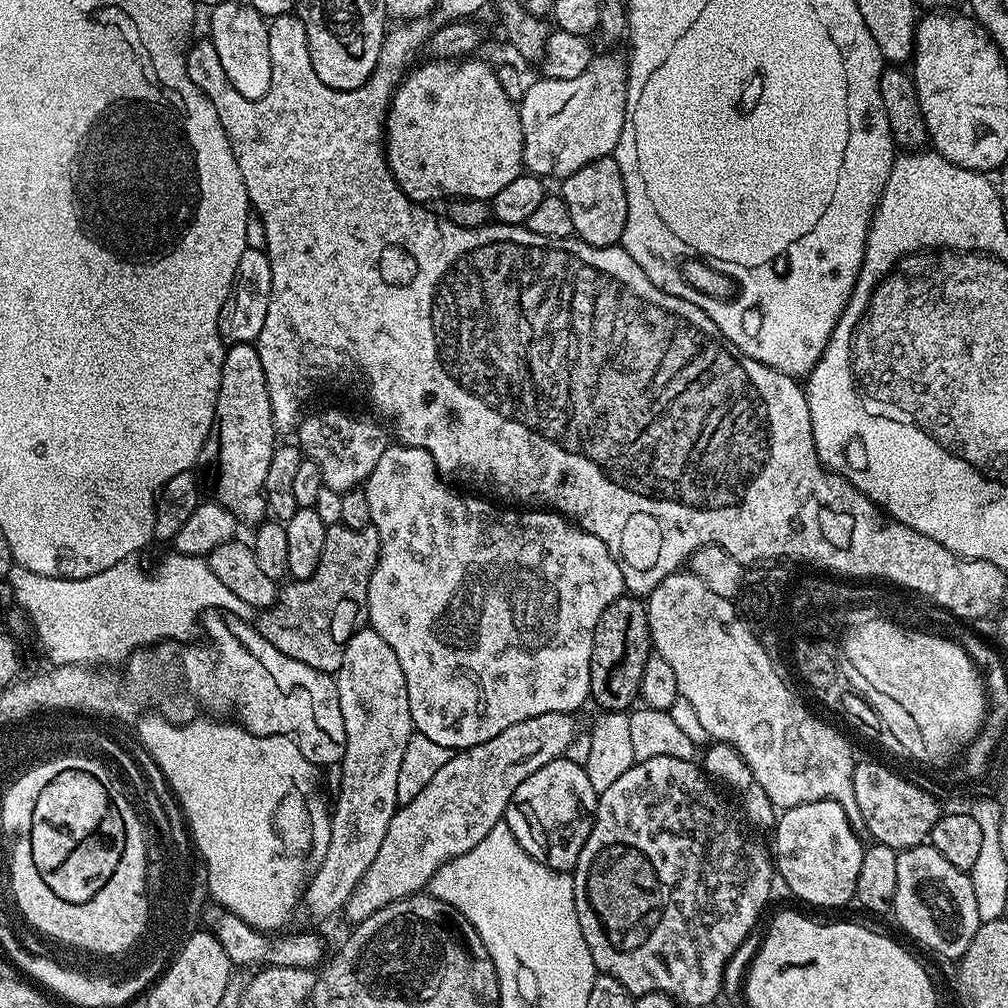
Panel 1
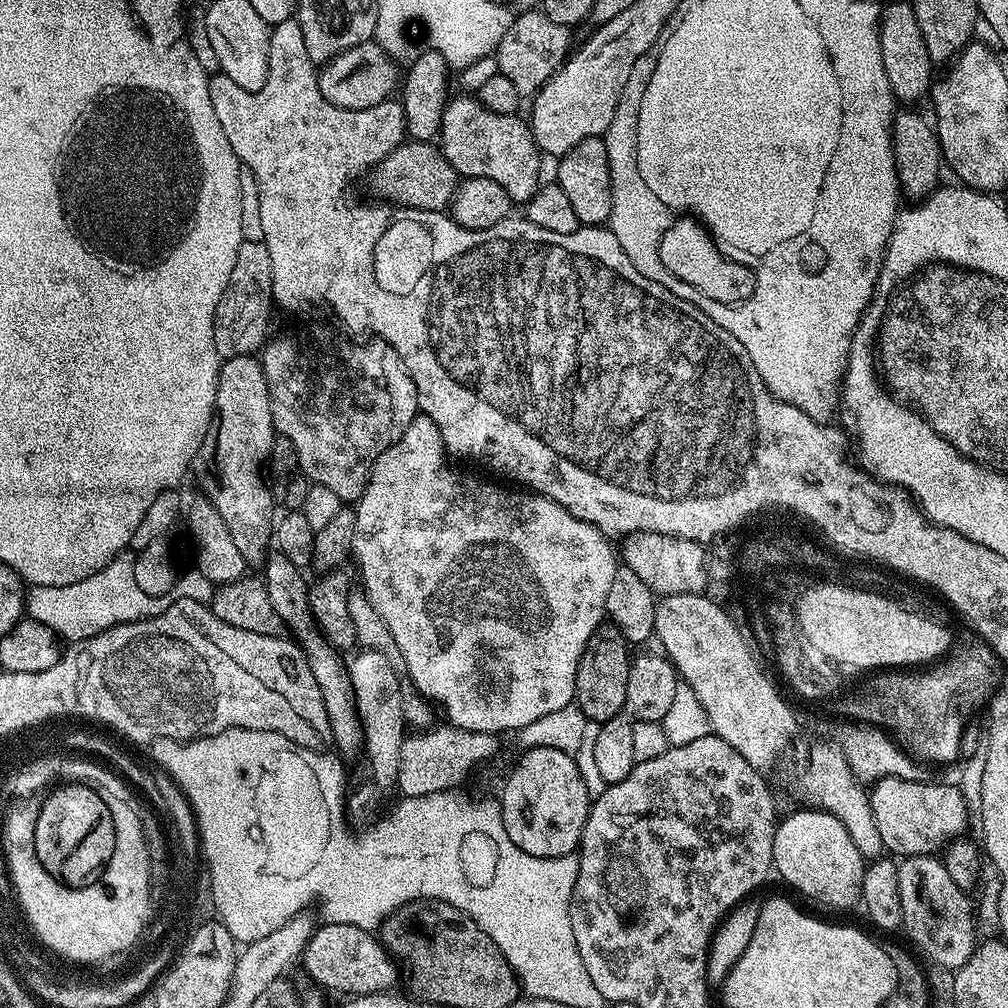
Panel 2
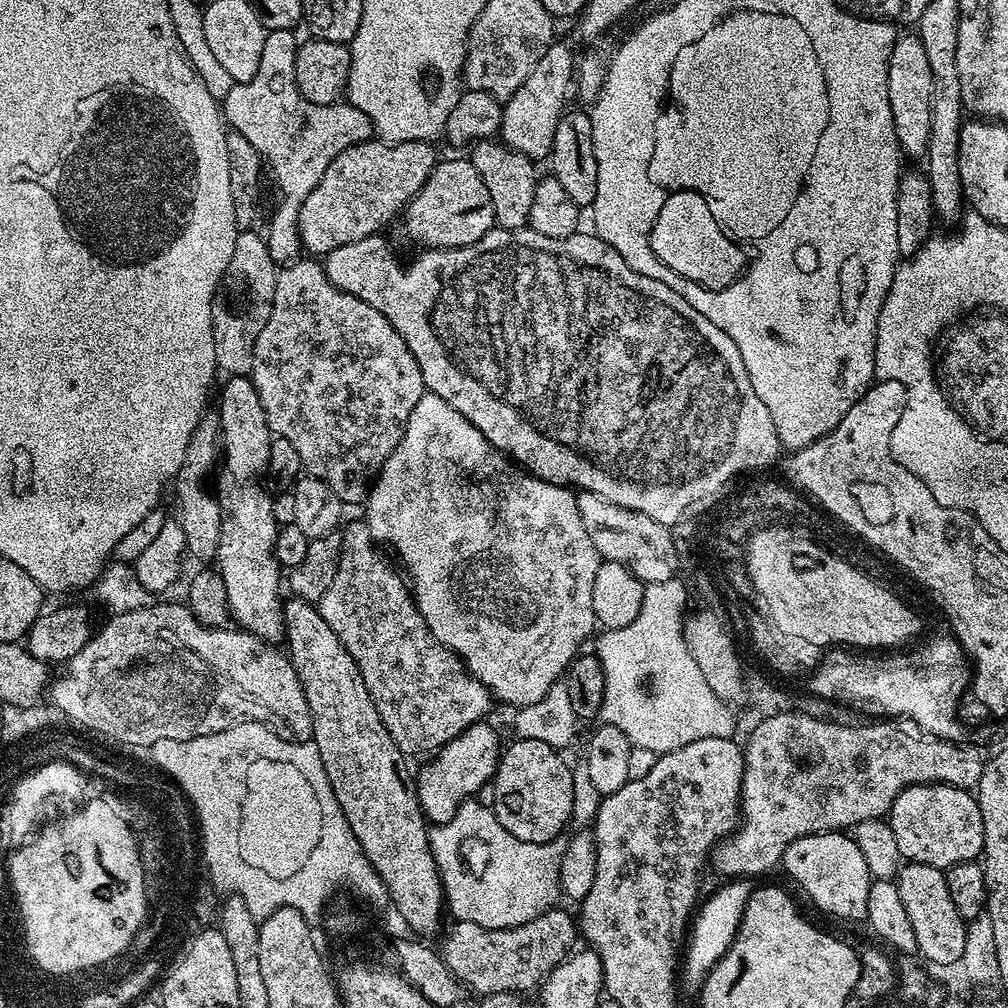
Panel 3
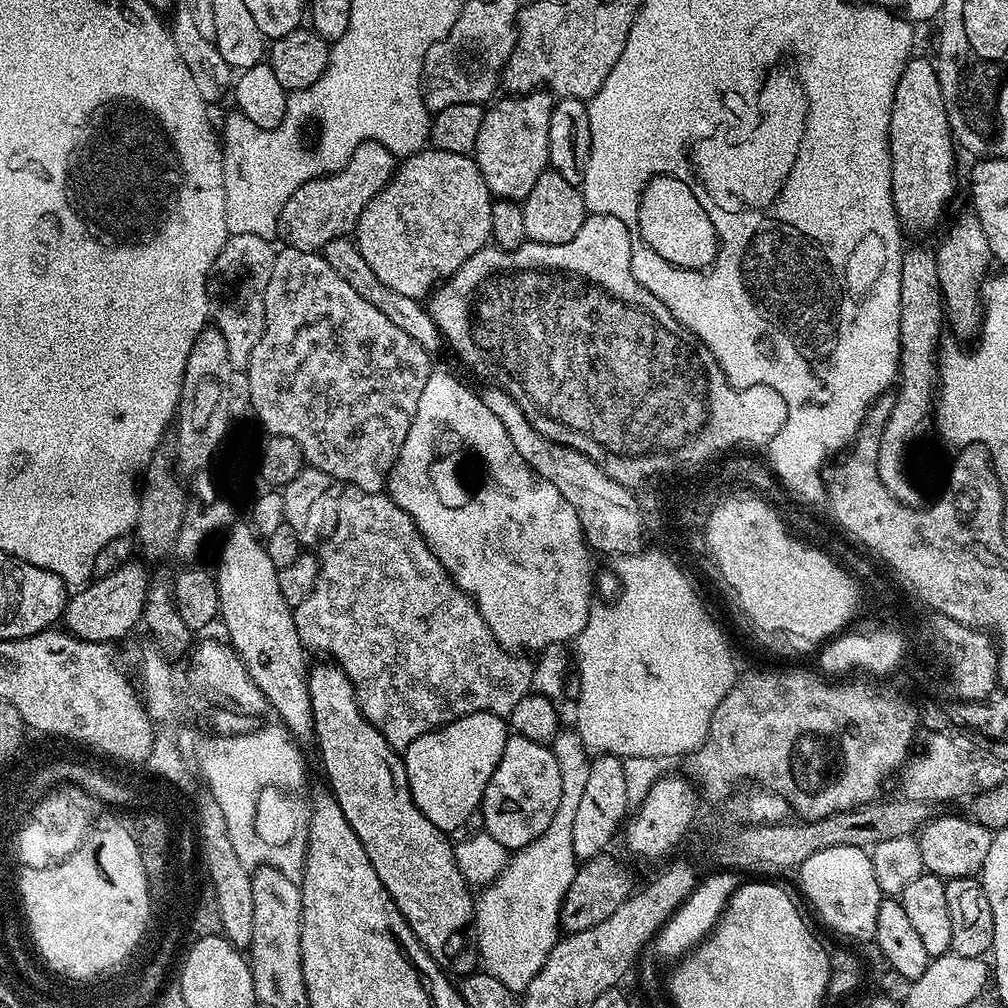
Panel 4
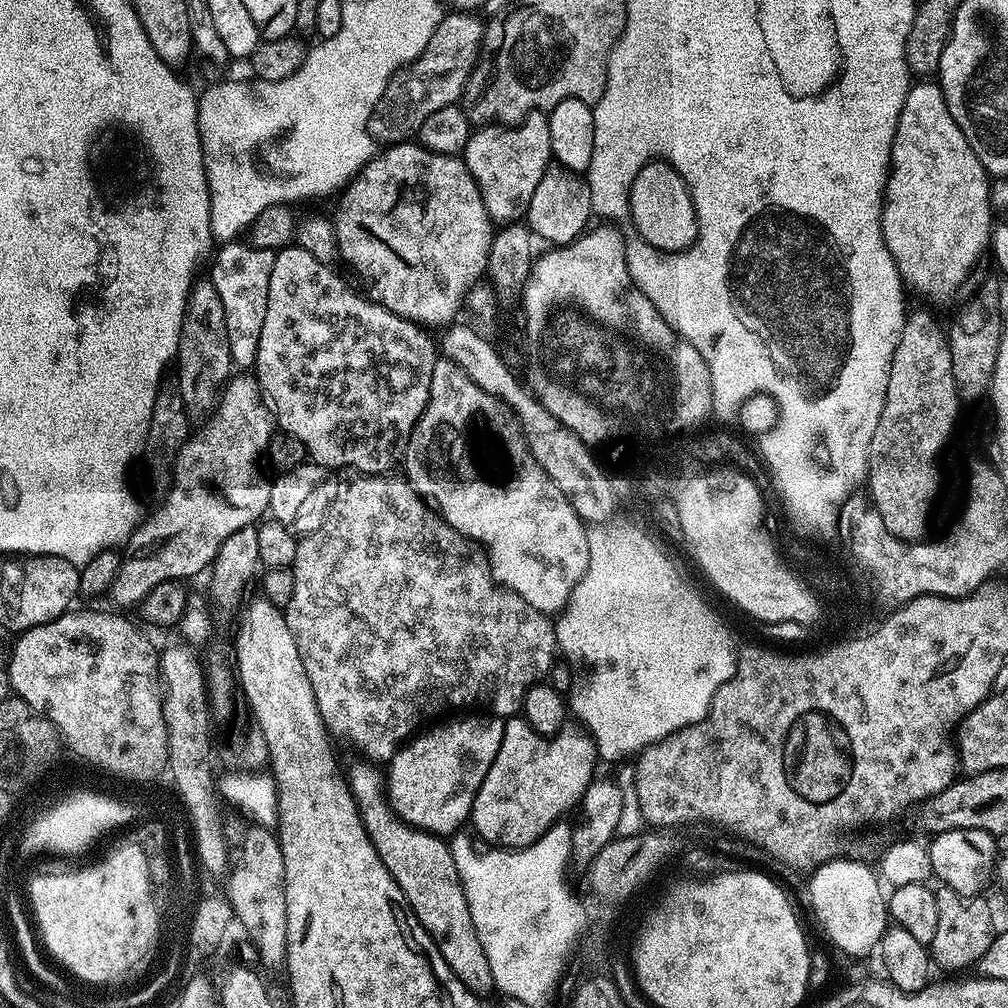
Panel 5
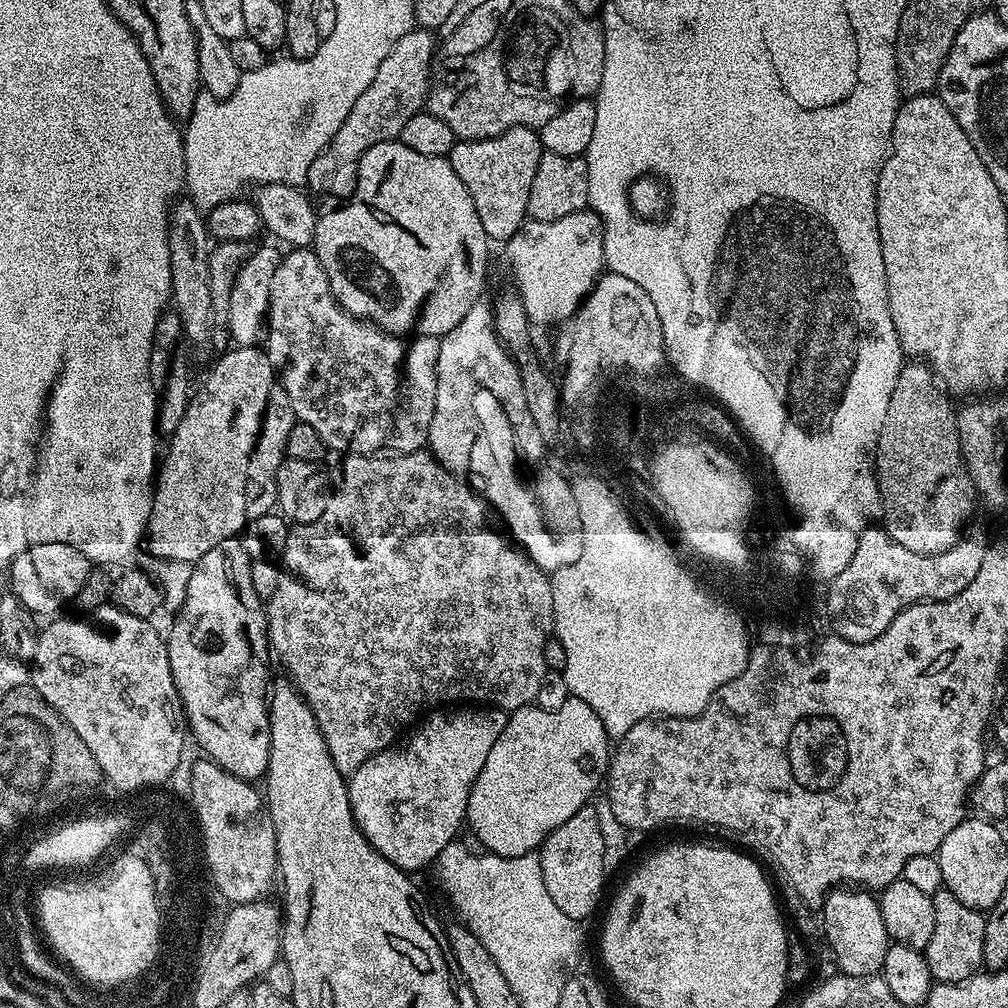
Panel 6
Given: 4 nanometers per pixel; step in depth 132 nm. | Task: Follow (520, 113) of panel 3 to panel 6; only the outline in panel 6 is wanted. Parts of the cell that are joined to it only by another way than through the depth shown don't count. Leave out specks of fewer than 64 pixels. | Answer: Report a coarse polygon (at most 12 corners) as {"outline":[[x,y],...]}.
{"outline":[[539,131],[457,139],[446,158],[489,241],[526,223]]}

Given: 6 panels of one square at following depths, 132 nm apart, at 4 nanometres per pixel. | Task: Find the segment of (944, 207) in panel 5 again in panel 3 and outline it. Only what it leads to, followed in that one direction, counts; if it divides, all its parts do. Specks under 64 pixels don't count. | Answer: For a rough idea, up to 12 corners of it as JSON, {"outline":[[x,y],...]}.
{"outline":[[897,35],[890,114],[905,157],[930,138],[930,61],[919,35]]}

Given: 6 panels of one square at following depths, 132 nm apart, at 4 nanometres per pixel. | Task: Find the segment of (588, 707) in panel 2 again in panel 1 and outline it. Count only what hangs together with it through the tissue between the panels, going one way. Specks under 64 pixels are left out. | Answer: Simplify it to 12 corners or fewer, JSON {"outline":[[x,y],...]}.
{"outline":[[619,596],[598,618],[589,695],[637,701],[653,655],[648,609]]}

